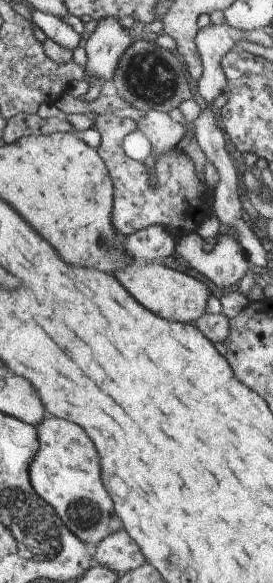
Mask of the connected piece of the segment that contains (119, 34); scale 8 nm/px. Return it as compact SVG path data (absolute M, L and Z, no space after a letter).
M104 17L97 21L93 32L89 34L88 39L84 42L86 54L84 74L88 82L91 82L94 76L100 76L104 80L110 80L113 77L118 59L136 38L130 32L130 29L124 30L114 17Z

